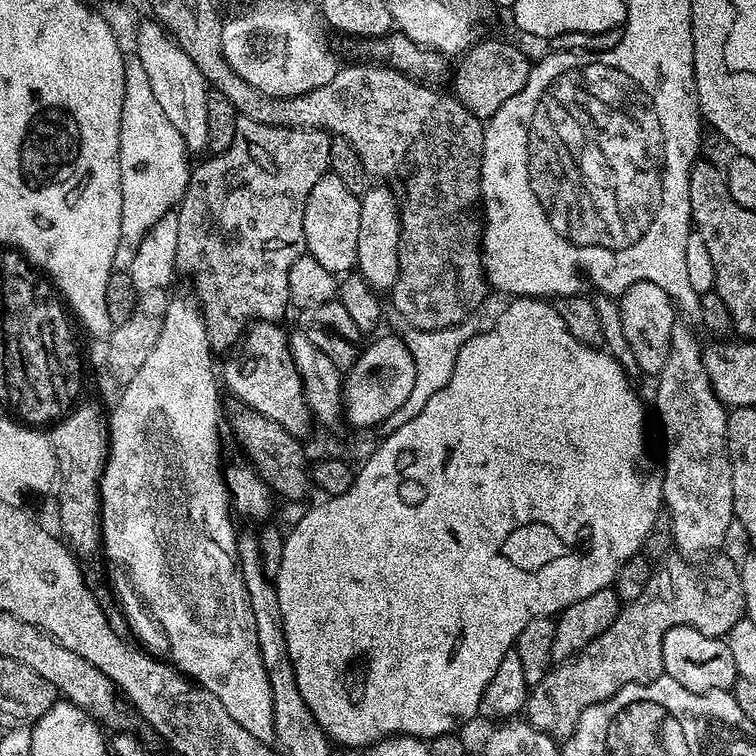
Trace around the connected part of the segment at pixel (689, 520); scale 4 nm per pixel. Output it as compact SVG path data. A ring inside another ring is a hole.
M677 322L672 331L670 338L670 354L666 358L666 366L660 371L656 384L656 412L660 415L660 424L664 427L664 460L662 456L662 475L664 477L664 499L663 507L666 509L666 516L672 519L672 540L676 543L675 551L679 553L683 559L689 562L700 562L696 560L704 560L708 556L708 552L712 552L715 548L720 548L724 544L724 539L728 536L732 524L734 528L734 486L732 485L732 467L730 466L730 458L728 457L728 414L729 409L718 399L712 389L710 378L706 374L706 366L704 365L704 357L702 355L702 344L696 341L696 336L690 329L684 328L684 324Z

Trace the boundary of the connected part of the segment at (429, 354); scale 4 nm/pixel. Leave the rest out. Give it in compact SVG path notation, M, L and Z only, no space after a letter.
M473 314L465 318L461 324L455 324L437 332L422 332L419 328L409 327L408 333L403 333L403 342L410 350L416 367L414 390L410 390L410 398L402 402L402 406L398 406L398 410L394 410L390 418L384 420L382 428L385 433L406 426L406 422L411 422L426 406L426 402L430 402L430 398L434 398L434 394L438 394L438 390L442 390L442 386L450 382L450 376L454 374L454 364L458 362L458 354L461 353L462 346L466 346L466 342L470 342L470 338L484 331L485 327L486 321L480 317L480 314Z

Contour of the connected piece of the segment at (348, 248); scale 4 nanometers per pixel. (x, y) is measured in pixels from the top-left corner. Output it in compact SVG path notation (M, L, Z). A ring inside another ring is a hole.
M331 174L318 178L314 190L306 198L306 210L302 214L302 230L306 230L306 252L331 272L348 274L356 268L358 258L358 225L360 223L360 197L346 190L346 182Z

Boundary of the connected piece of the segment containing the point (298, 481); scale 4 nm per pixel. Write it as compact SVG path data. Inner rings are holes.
M236 406L232 412L232 432L240 439L242 447L248 451L247 459L265 484L281 501L307 501L308 491L313 491L310 459L297 437L289 434L278 422L266 418L266 414L258 414L258 410L247 406Z

